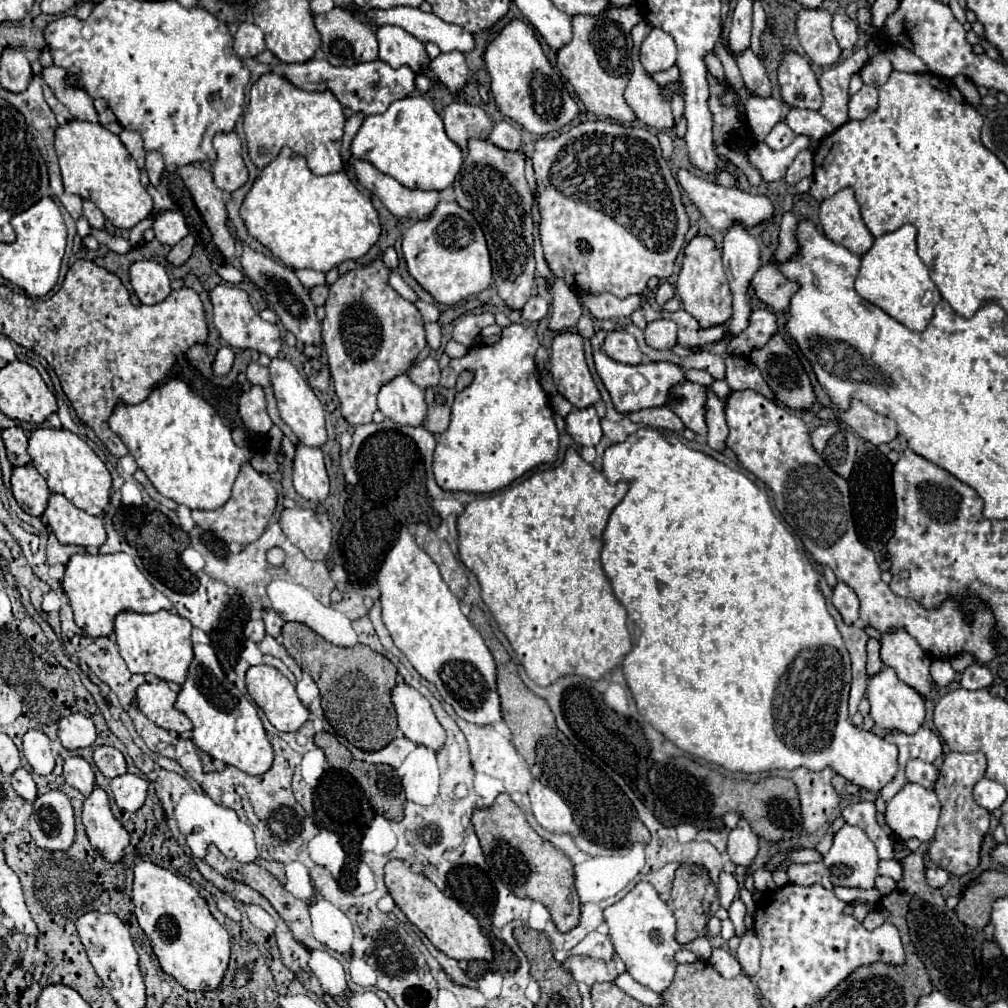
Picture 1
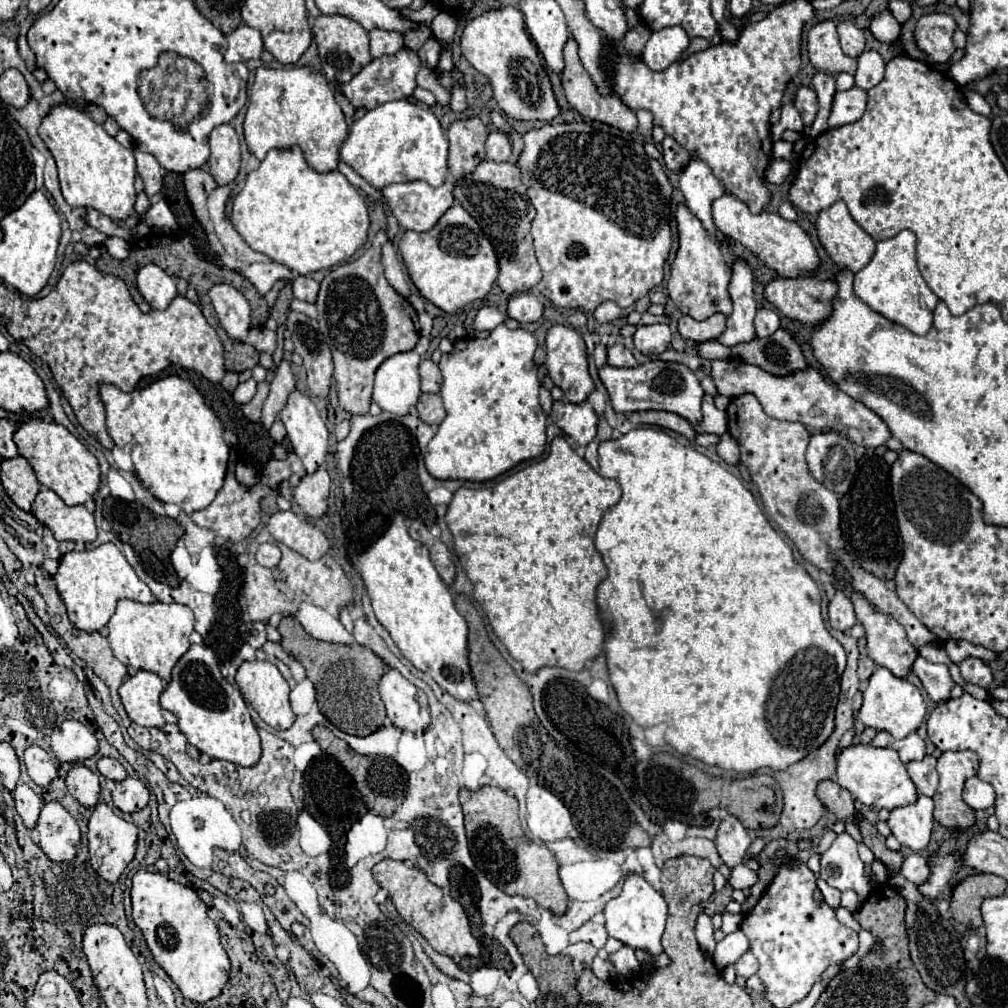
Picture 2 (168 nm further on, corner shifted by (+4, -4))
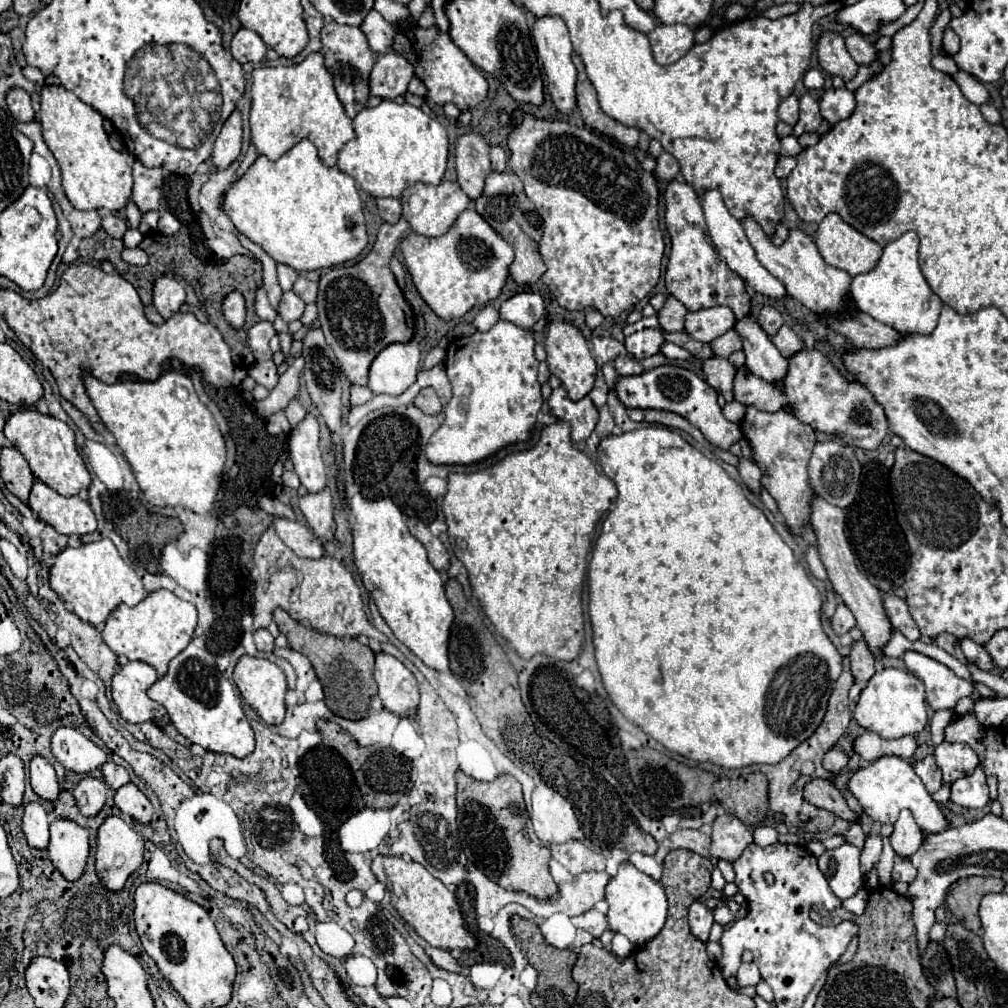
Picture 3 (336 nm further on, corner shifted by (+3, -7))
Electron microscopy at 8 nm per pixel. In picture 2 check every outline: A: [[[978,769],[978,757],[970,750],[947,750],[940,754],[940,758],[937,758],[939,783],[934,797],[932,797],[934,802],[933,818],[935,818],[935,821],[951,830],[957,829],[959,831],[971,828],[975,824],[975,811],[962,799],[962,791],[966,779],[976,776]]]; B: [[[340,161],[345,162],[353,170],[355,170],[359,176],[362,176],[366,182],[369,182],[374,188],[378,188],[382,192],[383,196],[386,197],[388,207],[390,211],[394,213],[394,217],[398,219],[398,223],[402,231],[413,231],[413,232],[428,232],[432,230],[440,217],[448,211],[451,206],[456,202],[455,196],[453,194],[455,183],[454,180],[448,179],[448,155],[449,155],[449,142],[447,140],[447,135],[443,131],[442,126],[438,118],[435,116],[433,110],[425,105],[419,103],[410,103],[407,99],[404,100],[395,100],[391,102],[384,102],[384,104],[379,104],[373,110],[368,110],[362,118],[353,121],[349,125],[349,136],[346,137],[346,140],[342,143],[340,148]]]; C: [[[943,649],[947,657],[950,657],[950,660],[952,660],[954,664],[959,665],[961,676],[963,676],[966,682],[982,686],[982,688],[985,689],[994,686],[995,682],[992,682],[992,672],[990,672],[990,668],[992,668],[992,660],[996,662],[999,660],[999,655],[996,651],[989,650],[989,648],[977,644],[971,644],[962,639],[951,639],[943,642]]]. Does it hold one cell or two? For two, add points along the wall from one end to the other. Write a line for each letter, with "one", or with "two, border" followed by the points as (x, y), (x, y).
A: one
B: two, border (448, 179), (437, 186), (433, 186), (423, 179), (400, 181), (390, 183), (380, 190)
C: two, border (958, 664), (970, 655), (980, 657), (991, 664)

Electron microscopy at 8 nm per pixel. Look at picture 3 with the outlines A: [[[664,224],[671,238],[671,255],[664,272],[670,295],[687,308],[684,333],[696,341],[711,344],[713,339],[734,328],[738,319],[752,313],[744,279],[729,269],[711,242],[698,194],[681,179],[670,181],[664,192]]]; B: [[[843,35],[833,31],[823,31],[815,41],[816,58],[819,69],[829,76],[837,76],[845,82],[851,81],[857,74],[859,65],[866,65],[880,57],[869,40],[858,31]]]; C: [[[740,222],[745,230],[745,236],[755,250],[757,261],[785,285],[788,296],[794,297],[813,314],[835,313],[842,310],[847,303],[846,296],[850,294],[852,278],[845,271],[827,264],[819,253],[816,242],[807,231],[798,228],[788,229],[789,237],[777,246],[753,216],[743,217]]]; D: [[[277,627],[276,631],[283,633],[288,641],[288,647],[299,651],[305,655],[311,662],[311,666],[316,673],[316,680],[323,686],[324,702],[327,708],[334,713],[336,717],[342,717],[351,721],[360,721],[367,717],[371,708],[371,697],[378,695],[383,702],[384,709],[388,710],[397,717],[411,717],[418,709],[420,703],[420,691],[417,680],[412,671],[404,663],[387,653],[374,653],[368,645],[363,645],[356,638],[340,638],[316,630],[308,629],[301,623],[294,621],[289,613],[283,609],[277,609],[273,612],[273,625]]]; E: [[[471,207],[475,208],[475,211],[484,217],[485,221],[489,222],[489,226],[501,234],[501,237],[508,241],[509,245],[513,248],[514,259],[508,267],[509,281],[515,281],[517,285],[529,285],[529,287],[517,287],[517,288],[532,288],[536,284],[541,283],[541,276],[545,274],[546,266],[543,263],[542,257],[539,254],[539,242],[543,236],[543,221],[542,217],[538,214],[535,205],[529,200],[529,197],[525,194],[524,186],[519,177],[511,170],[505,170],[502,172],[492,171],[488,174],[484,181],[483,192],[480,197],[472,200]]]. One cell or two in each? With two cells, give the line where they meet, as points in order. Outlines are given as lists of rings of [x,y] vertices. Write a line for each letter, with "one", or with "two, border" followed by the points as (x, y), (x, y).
A: two, border (688, 312), (724, 305), (732, 311), (736, 319)
B: two, border (844, 35), (844, 47), (858, 65)
C: one
D: two, border (376, 653), (373, 657), (373, 678), (378, 694)
E: one

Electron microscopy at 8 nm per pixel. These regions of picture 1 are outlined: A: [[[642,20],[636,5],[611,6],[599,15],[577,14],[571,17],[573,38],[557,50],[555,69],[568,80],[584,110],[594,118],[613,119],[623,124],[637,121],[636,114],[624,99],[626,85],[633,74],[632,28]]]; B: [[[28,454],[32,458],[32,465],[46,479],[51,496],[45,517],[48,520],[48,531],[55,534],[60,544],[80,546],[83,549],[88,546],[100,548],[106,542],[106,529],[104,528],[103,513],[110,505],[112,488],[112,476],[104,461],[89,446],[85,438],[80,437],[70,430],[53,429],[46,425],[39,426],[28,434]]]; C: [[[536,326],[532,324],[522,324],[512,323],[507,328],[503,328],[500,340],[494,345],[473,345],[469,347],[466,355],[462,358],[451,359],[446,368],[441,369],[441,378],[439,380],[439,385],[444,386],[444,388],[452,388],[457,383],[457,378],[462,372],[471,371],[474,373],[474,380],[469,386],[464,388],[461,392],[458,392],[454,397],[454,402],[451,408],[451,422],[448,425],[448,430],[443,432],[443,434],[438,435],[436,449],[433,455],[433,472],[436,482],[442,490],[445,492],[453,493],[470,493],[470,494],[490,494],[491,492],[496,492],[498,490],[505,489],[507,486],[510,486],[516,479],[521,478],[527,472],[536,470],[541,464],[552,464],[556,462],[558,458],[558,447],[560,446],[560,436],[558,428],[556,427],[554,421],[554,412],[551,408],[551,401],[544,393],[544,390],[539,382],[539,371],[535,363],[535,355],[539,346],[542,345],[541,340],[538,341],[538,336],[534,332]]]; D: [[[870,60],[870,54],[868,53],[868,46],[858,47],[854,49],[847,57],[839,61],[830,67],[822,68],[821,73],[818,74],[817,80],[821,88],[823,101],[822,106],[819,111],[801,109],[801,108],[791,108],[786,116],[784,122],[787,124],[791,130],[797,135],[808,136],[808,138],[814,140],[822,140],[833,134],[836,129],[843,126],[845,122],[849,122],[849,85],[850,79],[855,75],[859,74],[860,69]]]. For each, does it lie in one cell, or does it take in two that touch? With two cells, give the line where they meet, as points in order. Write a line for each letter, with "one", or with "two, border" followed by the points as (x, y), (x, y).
A: one
B: two, border (51, 494), (61, 493), (77, 507), (92, 515), (102, 517)
C: one
D: two, border (819, 110), (828, 120), (837, 128)

